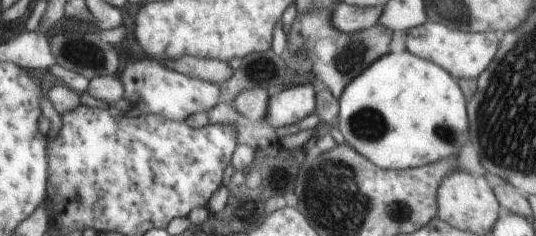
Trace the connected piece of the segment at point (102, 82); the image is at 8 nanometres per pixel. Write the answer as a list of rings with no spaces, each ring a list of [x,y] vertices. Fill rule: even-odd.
[[[122,69],[112,76],[102,76],[89,82],[84,101],[93,107],[111,108],[111,105],[125,96],[122,84]]]

